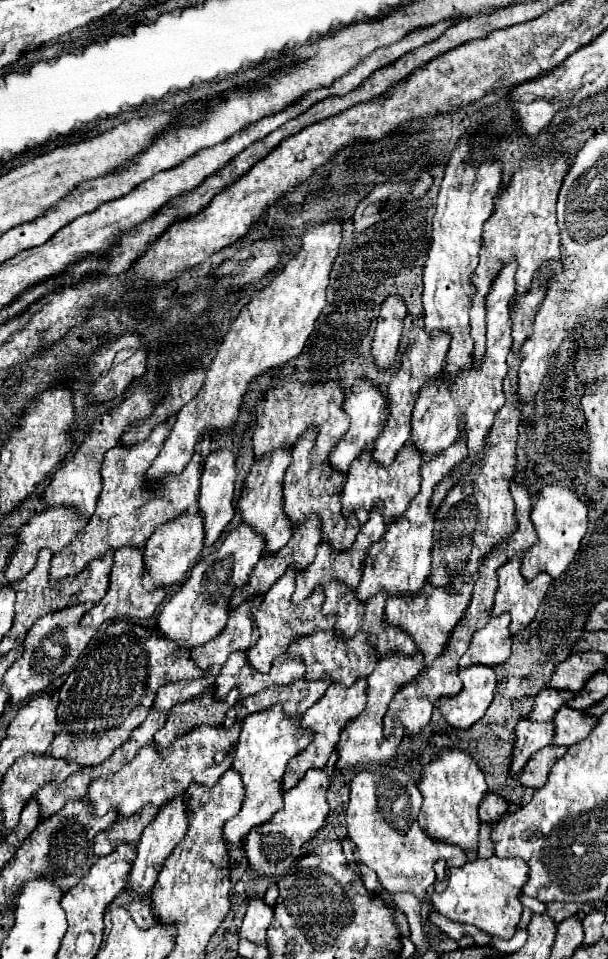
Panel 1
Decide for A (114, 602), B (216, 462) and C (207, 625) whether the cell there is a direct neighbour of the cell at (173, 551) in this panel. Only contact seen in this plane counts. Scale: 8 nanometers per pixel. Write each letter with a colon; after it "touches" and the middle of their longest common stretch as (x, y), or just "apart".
A: touches (145, 573)
B: touches (203, 526)
C: touches (196, 562)

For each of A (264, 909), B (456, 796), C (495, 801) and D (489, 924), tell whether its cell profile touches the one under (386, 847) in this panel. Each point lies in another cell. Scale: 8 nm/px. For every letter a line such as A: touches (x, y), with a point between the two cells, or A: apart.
A: apart
B: touches (425, 831)
C: apart
D: touches (458, 866)

